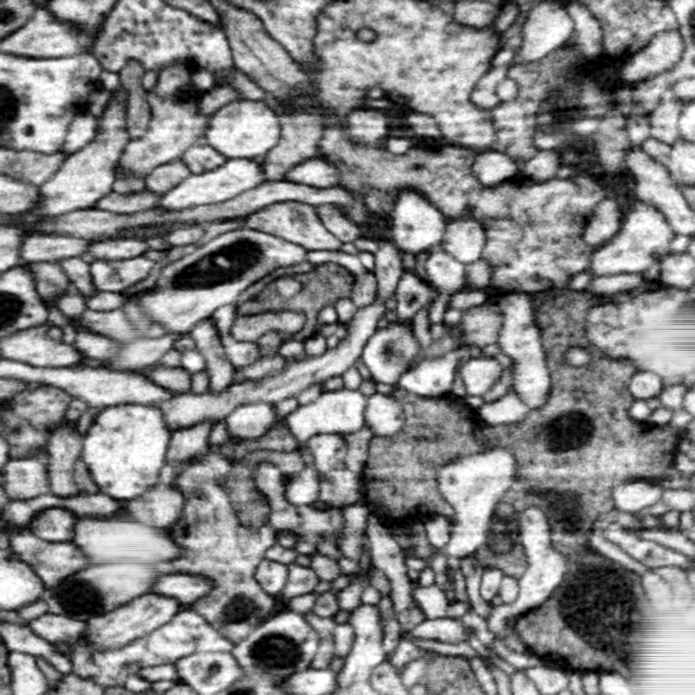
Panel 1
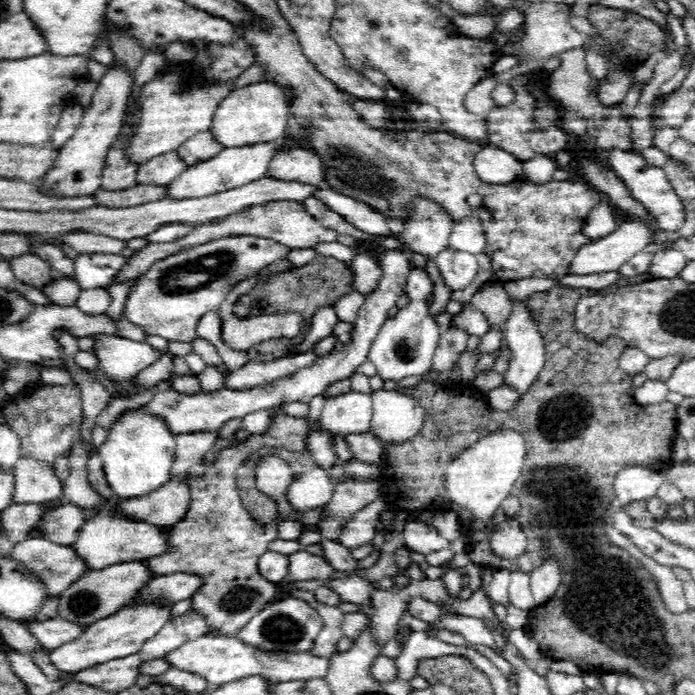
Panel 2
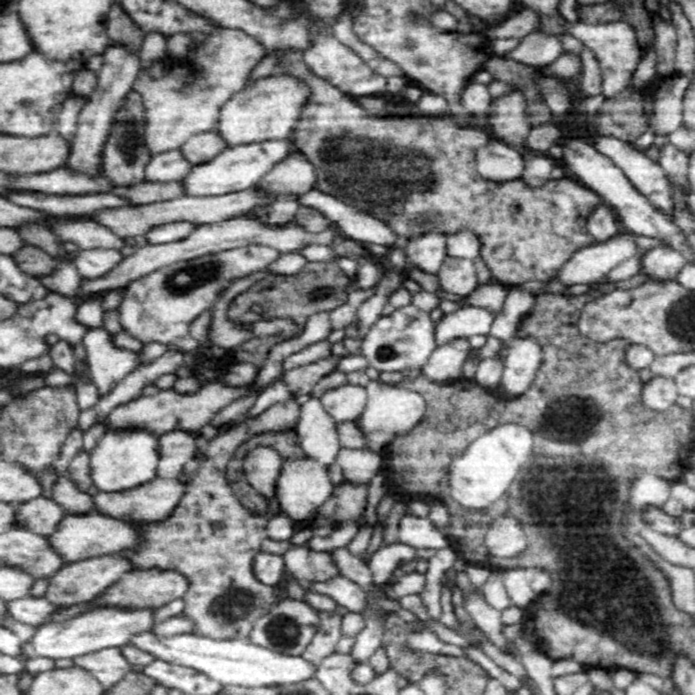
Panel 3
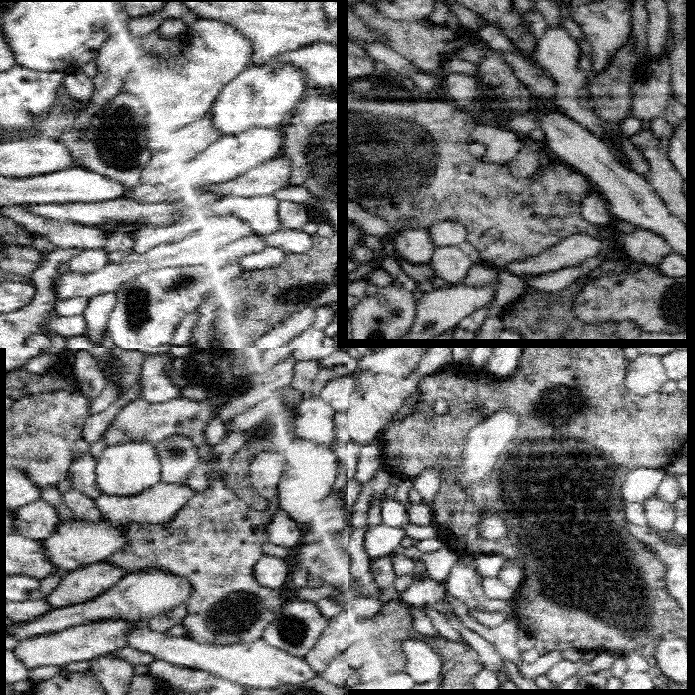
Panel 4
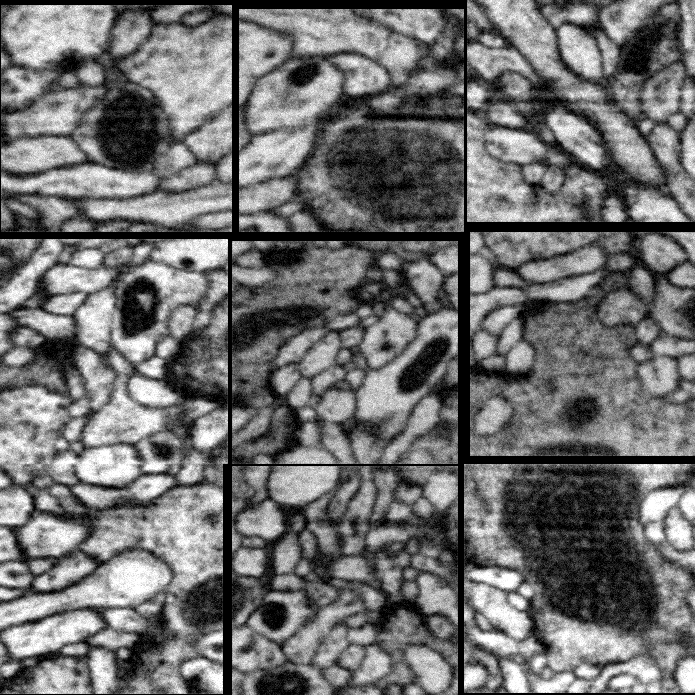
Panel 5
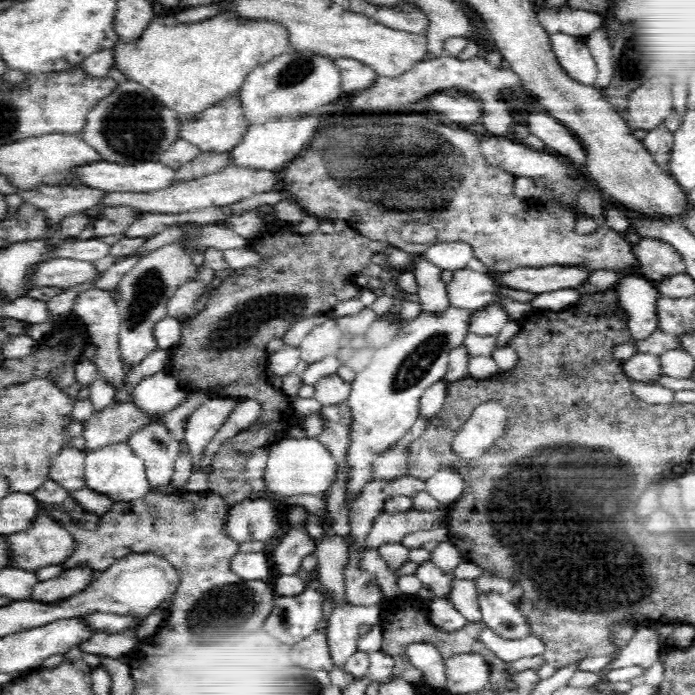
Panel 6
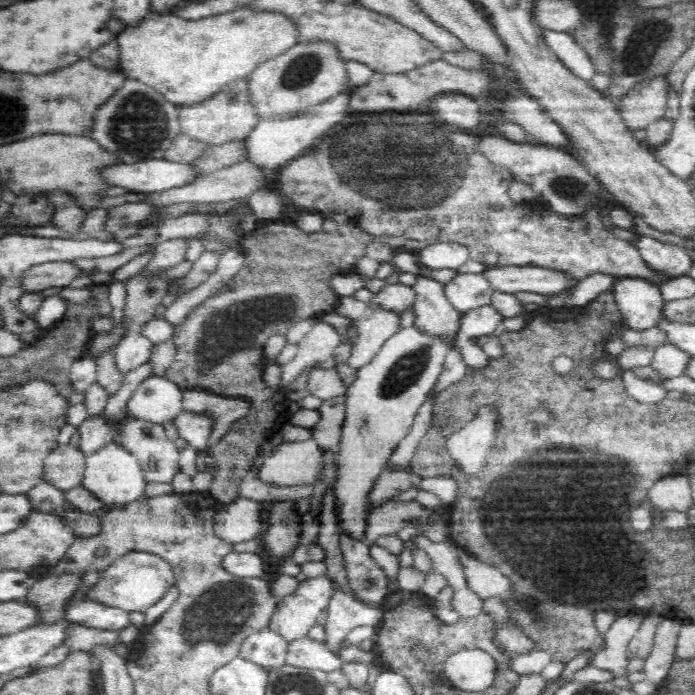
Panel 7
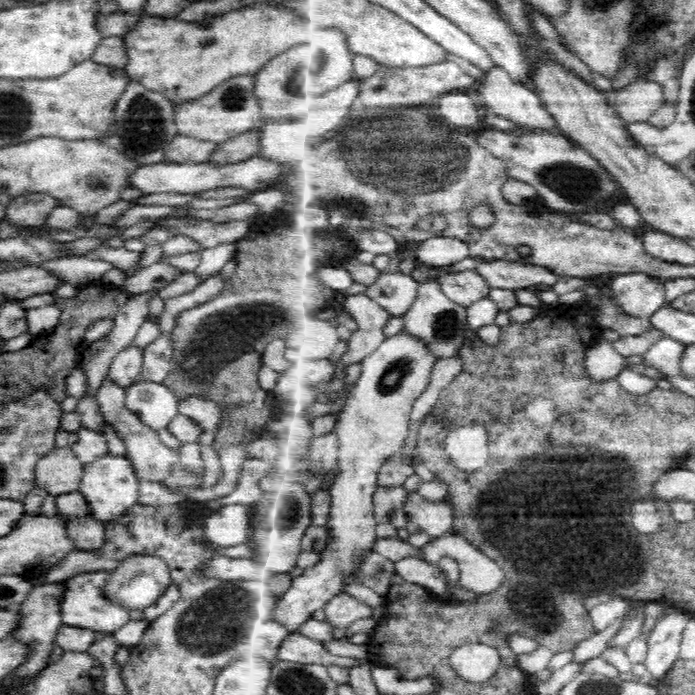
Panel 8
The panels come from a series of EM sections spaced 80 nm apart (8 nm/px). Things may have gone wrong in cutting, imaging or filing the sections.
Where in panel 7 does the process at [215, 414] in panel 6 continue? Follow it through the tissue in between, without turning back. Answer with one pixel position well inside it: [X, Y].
[194, 428]

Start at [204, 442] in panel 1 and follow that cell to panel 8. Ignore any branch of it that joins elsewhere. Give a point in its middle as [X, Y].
[153, 460]

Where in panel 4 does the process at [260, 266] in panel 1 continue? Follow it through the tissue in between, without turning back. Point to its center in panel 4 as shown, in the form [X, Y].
[148, 310]

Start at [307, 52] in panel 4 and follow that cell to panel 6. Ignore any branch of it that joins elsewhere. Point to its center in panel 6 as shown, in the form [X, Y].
[356, 76]

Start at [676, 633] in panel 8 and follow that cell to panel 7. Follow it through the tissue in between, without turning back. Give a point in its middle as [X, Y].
[657, 667]

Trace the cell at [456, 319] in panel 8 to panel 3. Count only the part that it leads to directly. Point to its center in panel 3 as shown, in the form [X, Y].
[429, 252]

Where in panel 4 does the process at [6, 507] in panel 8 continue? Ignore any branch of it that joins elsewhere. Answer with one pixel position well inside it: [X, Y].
[36, 521]

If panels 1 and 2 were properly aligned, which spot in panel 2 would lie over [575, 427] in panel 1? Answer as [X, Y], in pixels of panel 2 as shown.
[571, 413]

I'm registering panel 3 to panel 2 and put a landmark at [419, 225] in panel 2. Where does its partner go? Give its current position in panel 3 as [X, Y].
[419, 230]

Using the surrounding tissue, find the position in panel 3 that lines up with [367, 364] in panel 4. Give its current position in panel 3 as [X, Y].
[378, 376]

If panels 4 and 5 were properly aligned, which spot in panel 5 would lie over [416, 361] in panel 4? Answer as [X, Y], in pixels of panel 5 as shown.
[424, 382]

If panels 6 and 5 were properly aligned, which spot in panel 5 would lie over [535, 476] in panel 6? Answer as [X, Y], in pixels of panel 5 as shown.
[538, 480]

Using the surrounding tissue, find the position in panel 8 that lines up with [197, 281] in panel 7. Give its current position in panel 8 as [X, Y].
[197, 286]

